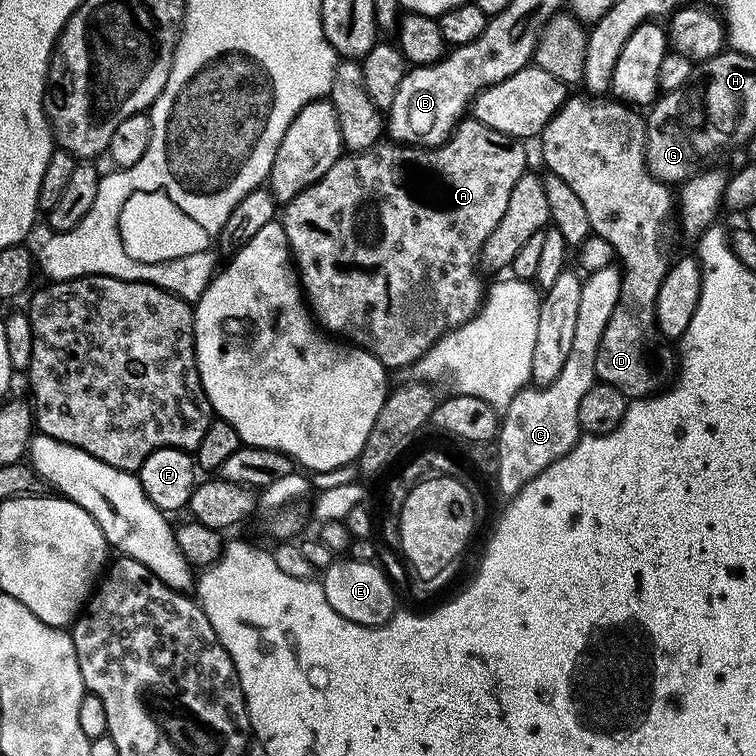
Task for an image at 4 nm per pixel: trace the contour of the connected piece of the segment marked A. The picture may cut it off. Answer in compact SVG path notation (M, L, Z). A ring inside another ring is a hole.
M468 118L461 123L460 127L453 132L449 140L440 148L410 148L407 146L397 146L392 142L381 142L375 148L366 150L365 152L354 152L341 156L340 161L334 166L334 170L330 170L330 174L326 174L326 178L322 178L322 182L318 182L314 186L310 186L310 190L302 190L302 194L298 194L298 198L294 198L282 212L282 223L286 230L286 238L288 244L292 247L294 263L298 269L298 275L302 281L302 287L306 293L307 303L310 305L310 311L318 321L319 327L325 333L332 334L335 328L344 328L340 332L339 339L347 342L349 345L363 348L365 352L369 352L374 358L378 358L378 362L382 362L385 368L395 370L395 368L408 368L413 366L423 358L427 352L437 344L441 338L448 332L461 328L466 322L470 322L475 318L476 313L480 311L481 304L484 303L486 295L486 284L480 281L482 277L481 269L478 267L480 251L486 246L486 242L494 234L494 230L498 230L498 222L502 222L502 214L506 214L506 206L510 204L510 194L514 194L514 186L518 186L518 182L529 171L528 168L528 152L523 143L519 140L512 140L506 134L498 134L498 130L490 130L490 126L482 126L475 118Z

